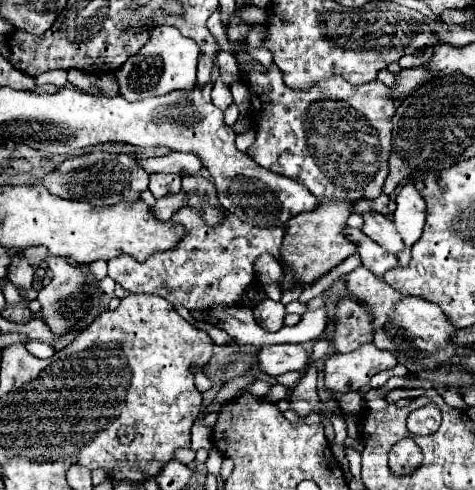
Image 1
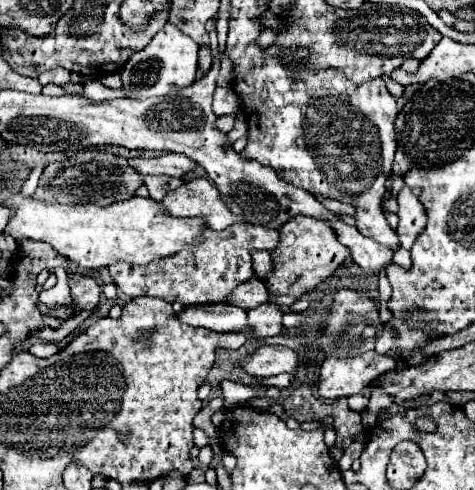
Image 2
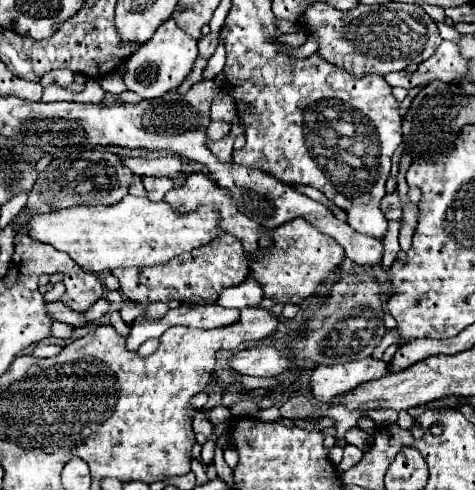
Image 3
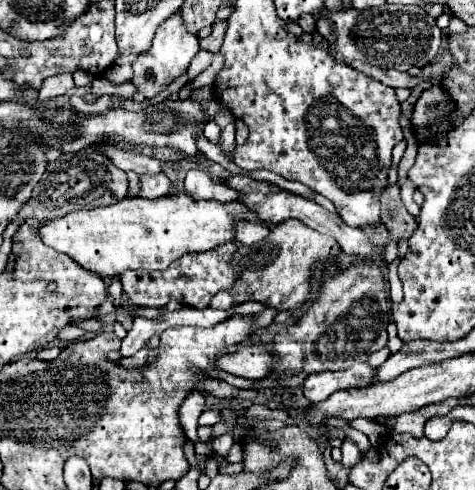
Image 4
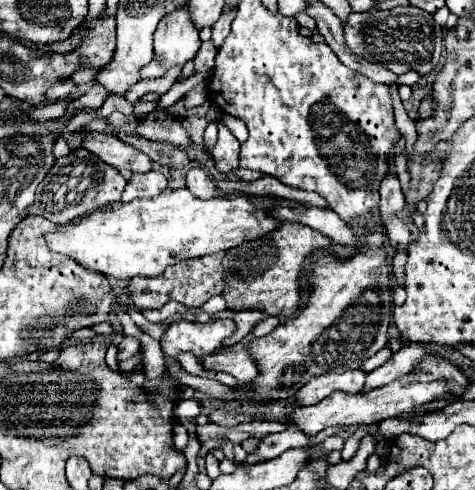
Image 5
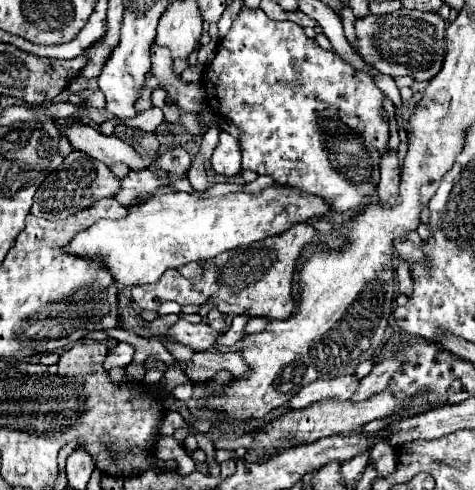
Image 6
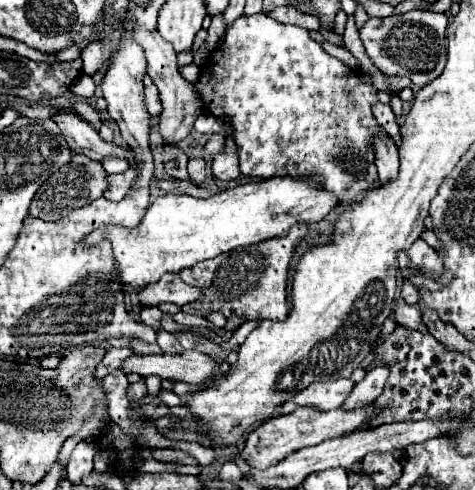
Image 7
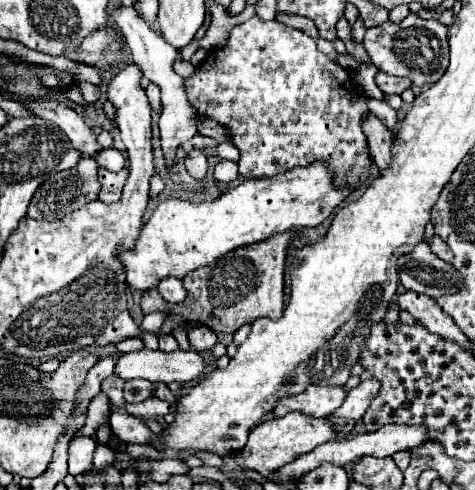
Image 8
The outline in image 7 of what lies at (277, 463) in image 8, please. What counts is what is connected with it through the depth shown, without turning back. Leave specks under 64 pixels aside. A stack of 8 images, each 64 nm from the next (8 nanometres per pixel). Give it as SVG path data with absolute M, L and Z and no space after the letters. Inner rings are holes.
M374 402L366 404L362 408L356 408L356 410L344 410L344 408L318 410L318 408L304 406L290 414L270 418L268 422L264 422L256 430L252 430L246 438L246 444L244 444L244 450L240 456L246 460L246 464L250 464L254 468L268 468L268 464L276 464L276 460L282 460L284 456L288 456L288 452L296 452L300 448L314 446L324 440L354 432L356 428L368 424L368 420L380 412L382 412L382 408L378 408Z

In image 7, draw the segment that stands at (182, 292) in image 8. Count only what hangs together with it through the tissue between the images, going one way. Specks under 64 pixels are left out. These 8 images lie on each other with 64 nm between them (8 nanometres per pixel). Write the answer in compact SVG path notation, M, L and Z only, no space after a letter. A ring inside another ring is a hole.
M168 272L158 282L148 284L138 292L138 300L142 306L158 306L162 302L174 302L178 306L202 300L204 292L202 288L186 284L178 274Z

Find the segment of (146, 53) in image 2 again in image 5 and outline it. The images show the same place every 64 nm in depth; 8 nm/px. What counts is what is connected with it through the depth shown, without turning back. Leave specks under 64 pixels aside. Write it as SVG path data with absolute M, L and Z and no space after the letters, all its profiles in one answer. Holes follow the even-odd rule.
M178 8L160 20L154 32L154 58L150 64L142 66L140 78L162 78L170 68L184 66L192 60L200 48L198 30L192 28L192 20L188 20L188 12Z

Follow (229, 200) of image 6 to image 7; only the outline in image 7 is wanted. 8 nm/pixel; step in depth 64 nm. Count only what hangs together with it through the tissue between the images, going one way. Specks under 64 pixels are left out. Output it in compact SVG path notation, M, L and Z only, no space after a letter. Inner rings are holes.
M270 178L240 184L206 200L186 194L164 194L156 198L136 228L116 224L100 226L84 236L84 246L98 246L108 240L112 244L114 262L122 284L144 288L160 280L166 272L180 272L200 260L214 258L238 246L258 244L268 238L286 236L294 224L320 222L336 206L336 198L318 190L312 180Z

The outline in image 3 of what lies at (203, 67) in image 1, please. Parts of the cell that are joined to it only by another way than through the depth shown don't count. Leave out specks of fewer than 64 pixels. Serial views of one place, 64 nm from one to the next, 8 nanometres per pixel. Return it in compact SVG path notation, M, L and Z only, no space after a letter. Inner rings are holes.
M208 34L208 36L202 36L200 42L198 42L198 50L200 50L200 56L204 60L210 60L210 56L214 54L216 50L216 44L218 44L218 34Z

